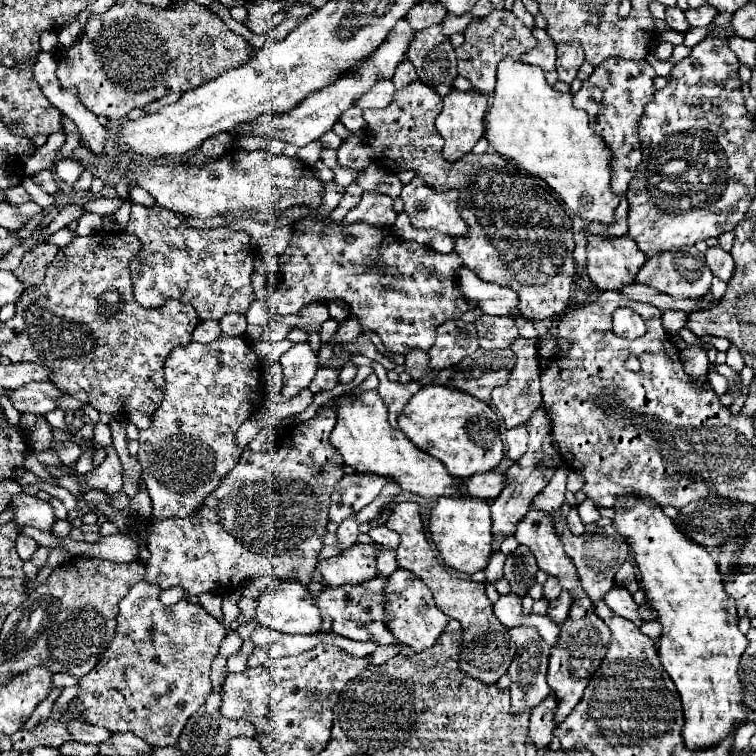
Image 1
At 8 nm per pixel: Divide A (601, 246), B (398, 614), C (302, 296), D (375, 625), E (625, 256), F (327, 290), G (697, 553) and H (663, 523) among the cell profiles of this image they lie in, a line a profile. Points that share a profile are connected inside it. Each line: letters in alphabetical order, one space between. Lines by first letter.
A E
B
C F
D
G H

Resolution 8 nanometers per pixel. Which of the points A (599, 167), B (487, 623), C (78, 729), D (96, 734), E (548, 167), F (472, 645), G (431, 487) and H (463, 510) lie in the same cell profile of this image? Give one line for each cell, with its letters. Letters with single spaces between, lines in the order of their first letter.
A E
B F
C D
G
H

